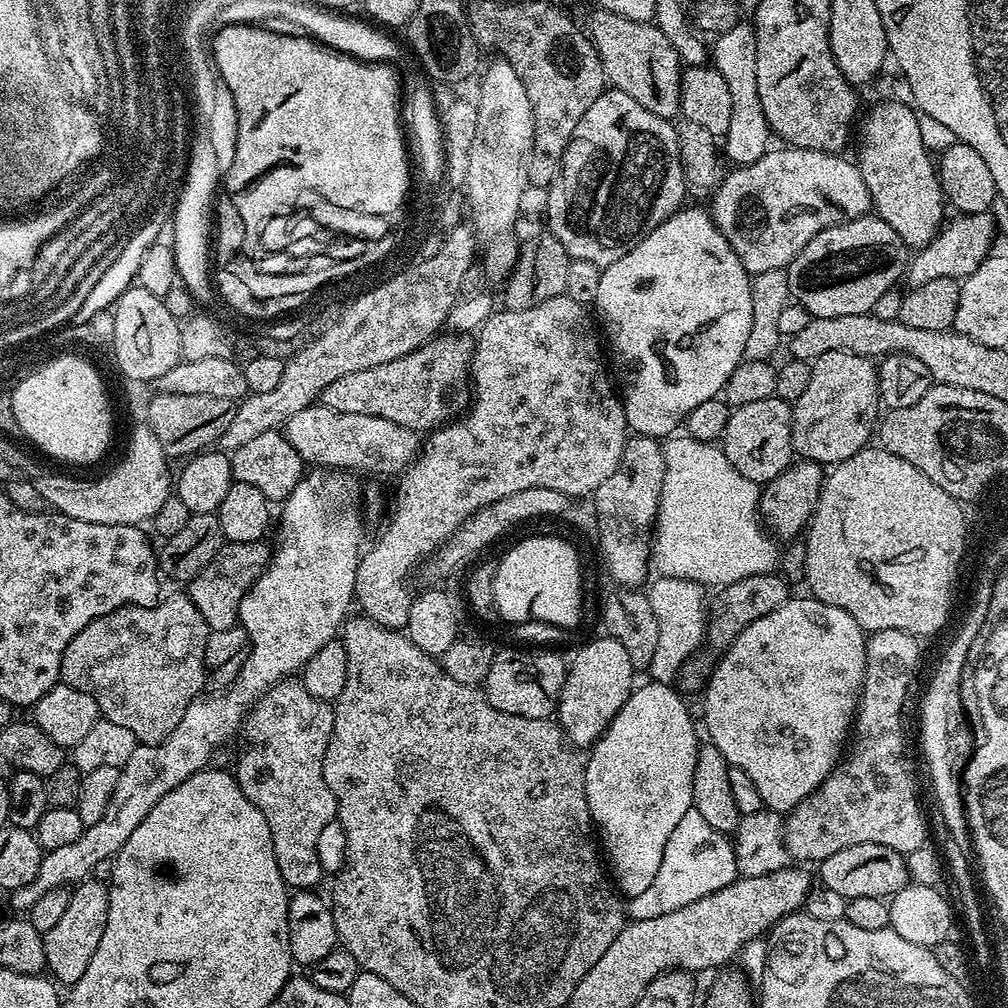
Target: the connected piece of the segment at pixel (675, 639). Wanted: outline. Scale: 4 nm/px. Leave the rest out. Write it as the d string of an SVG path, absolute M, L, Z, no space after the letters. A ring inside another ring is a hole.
M660 576L651 581L652 589L646 595L650 606L654 606L654 618L658 618L658 646L654 658L650 658L647 675L657 684L672 684L678 673L706 640L705 589L692 580Z

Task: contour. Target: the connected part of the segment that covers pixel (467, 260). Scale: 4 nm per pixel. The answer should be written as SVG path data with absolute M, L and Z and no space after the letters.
M461 222L449 227L446 235L447 243L442 246L439 256L405 272L395 283L384 285L384 288L378 286L372 295L366 295L351 307L323 340L317 341L308 351L285 360L282 379L274 390L243 397L235 405L228 429L220 435L219 447L231 454L238 446L246 446L246 442L258 438L258 434L283 429L298 410L311 408L319 401L336 375L354 374L358 370L370 370L370 366L382 366L382 362L394 362L394 358L410 354L437 335L443 329L440 327L448 324L450 310L461 299L460 287L472 268L472 259L478 256L471 223Z

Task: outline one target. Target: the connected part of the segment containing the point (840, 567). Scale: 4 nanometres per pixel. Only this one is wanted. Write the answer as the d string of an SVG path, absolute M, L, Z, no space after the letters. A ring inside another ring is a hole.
M866 446L858 454L846 458L825 475L818 506L806 529L805 581L806 588L812 591L809 592L811 599L821 600L830 606L838 606L838 610L846 610L846 614L850 614L850 618L854 618L854 622L858 622L858 626L868 634L895 627L909 628L916 632L931 632L944 620L948 609L949 585L952 584L953 573L957 573L961 566L959 563L961 549L970 540L968 524L964 521L964 512L960 508L963 508L961 501L946 494L942 486L930 482L930 478L926 478L922 470L910 466L910 462L898 458L898 454L890 454L885 448Z

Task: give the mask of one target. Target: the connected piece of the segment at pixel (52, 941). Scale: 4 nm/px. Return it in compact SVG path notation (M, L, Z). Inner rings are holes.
M95 878L81 880L71 889L71 894L70 906L66 906L61 920L49 932L43 933L47 971L64 986L76 984L86 966L90 966L90 958L94 958L94 950L98 950L98 942L102 942L102 930L106 930L110 910L105 881Z

